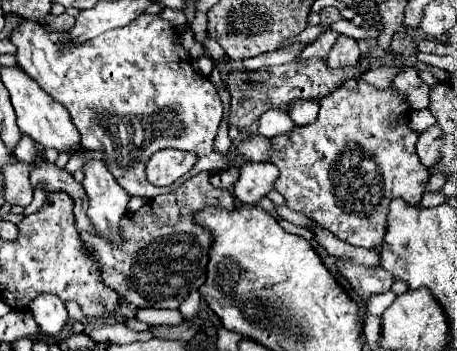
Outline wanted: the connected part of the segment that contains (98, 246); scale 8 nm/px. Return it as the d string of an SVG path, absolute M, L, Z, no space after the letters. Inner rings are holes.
M42 162L40 168L30 174L30 182L34 184L34 200L24 208L24 214L28 216L42 208L42 190L64 190L66 194L74 196L76 226L84 238L84 244L88 246L88 252L100 262L102 280L138 308L178 308L192 290L198 290L206 282L214 236L204 226L200 226L194 216L206 206L218 206L226 210L236 208L234 194L230 190L214 188L210 184L210 172L200 172L198 176L186 180L186 184L182 184L176 192L156 196L138 212L128 212L126 220L122 220L126 244L116 246L106 244L106 240L102 240L94 228L90 228L86 216L86 190L72 178L72 174Z

